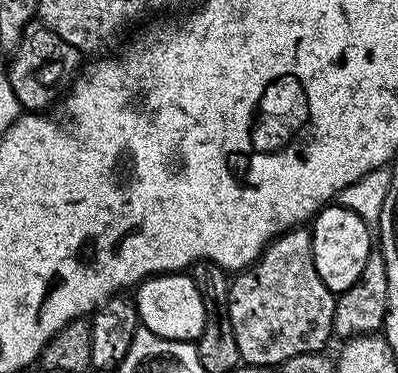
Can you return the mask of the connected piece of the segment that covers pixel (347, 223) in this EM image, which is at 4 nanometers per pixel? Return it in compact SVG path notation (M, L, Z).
M329 204L311 219L310 229L312 231L312 247L314 248L314 268L318 276L322 276L322 284L330 288L332 293L341 294L358 276L362 276L362 268L366 268L366 260L374 248L374 234L362 220L360 214L350 212L345 206L339 204Z

